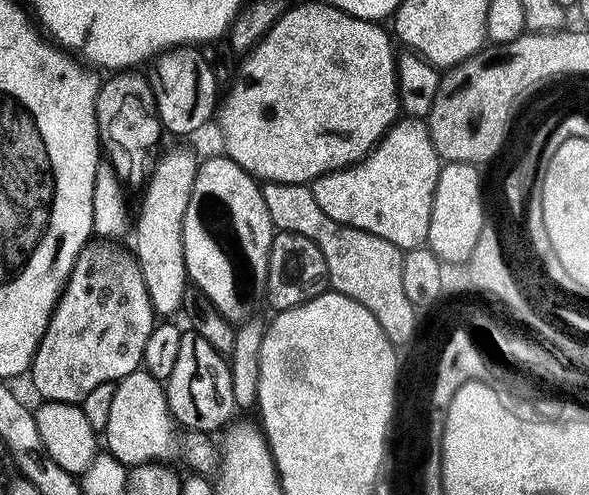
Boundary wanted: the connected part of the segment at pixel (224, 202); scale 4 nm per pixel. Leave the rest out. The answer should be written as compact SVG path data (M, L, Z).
M228 156L209 158L200 163L195 176L195 188L191 188L191 200L183 216L183 256L188 281L207 301L221 313L226 322L238 324L253 314L253 309L265 297L265 269L269 259L271 240L275 227L268 215L267 205L261 195L258 179L248 174Z

